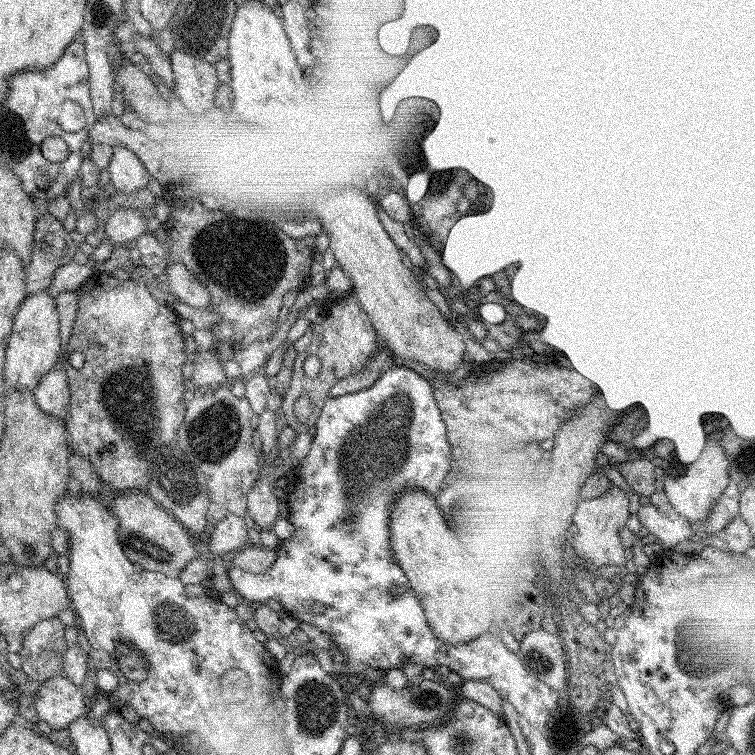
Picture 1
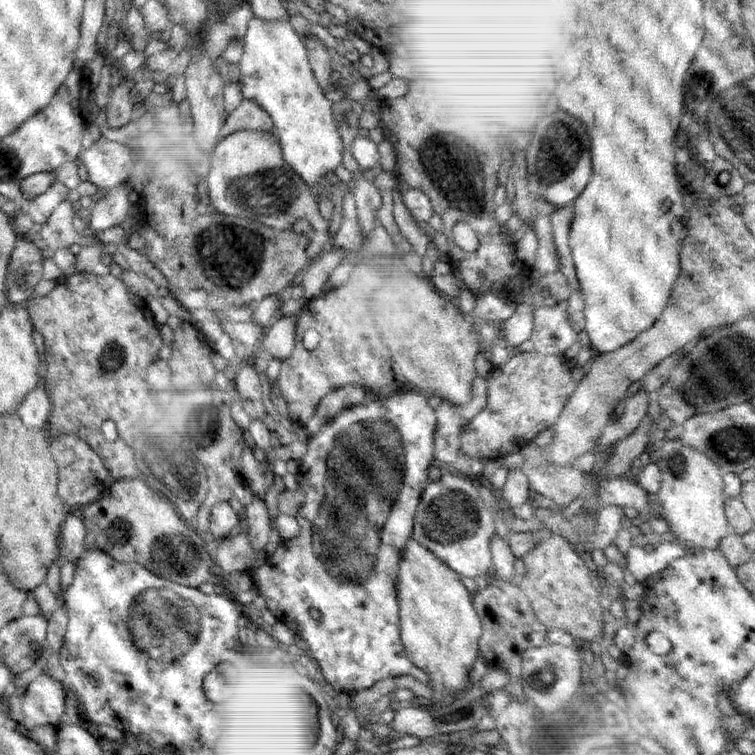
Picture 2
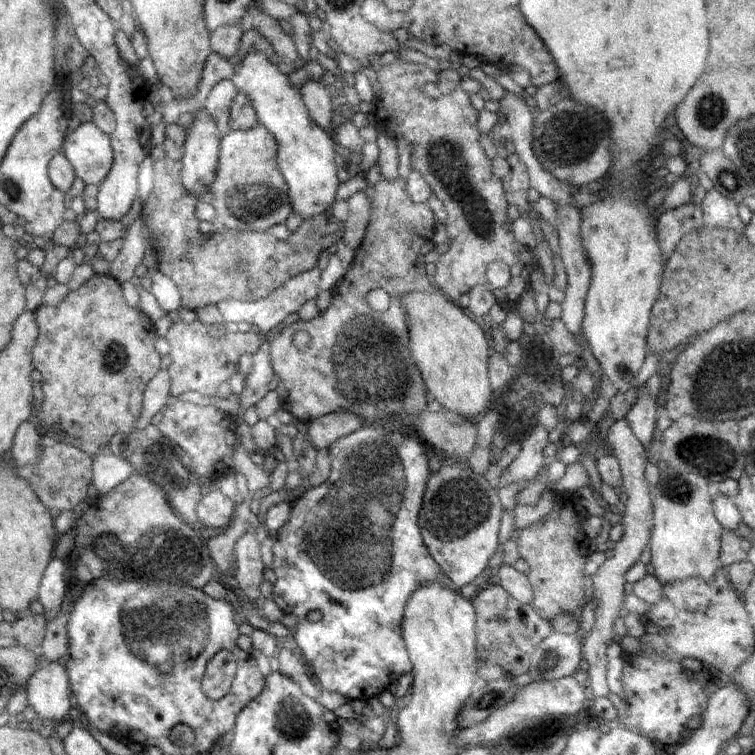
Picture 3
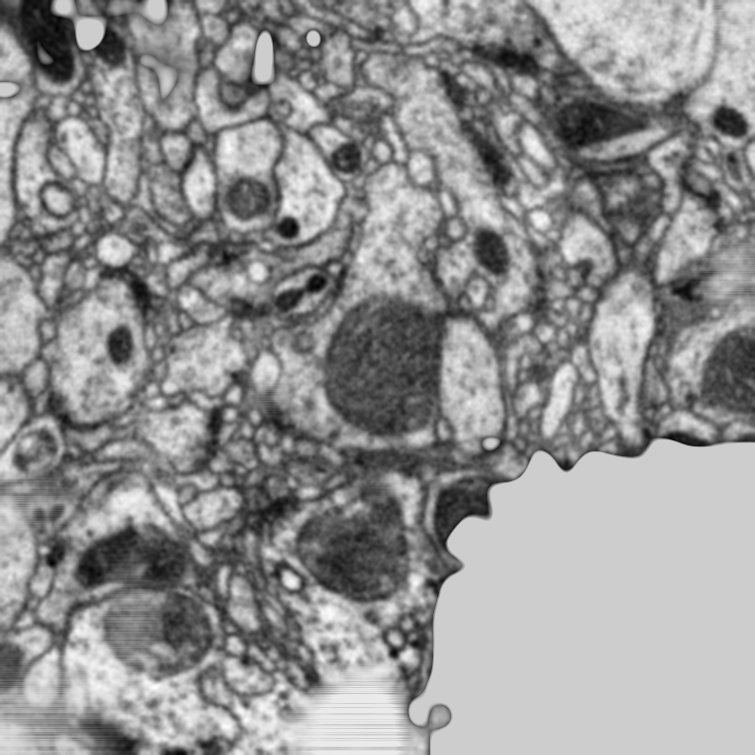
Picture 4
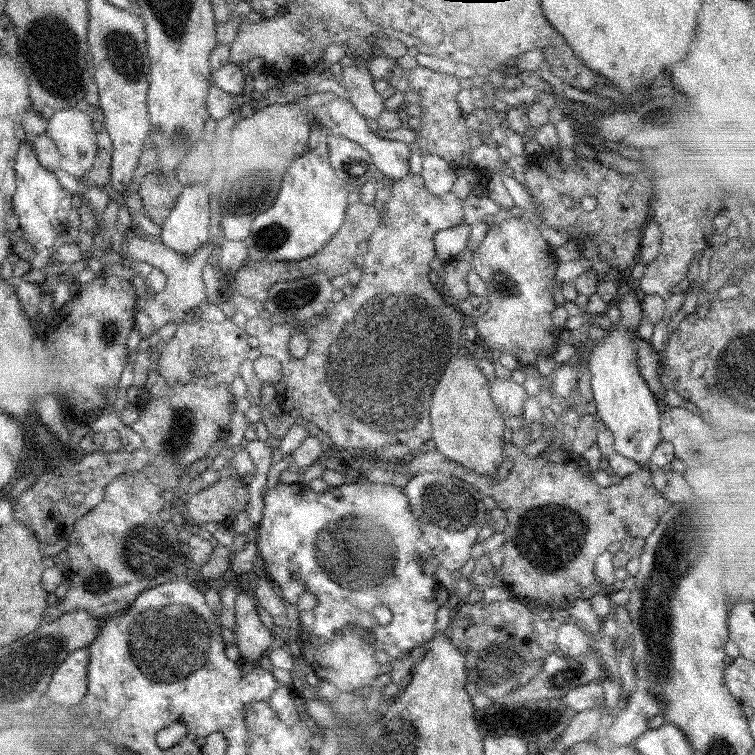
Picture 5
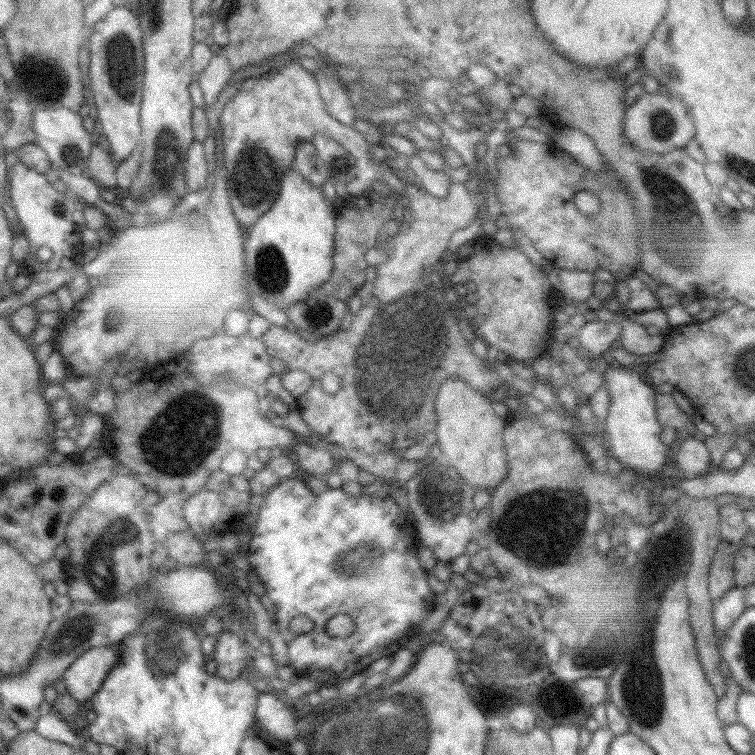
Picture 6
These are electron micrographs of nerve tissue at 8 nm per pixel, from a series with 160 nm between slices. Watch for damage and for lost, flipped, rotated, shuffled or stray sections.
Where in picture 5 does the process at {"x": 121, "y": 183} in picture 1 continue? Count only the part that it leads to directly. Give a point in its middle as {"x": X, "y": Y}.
{"x": 71, "y": 131}

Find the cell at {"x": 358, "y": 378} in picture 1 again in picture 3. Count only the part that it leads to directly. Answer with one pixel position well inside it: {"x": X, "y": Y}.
{"x": 323, "y": 433}

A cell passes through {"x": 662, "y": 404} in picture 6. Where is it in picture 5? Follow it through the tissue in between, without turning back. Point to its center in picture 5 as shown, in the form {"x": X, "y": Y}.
{"x": 691, "y": 437}

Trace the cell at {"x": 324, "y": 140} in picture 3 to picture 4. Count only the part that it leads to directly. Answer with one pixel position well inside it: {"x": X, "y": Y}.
{"x": 310, "y": 191}

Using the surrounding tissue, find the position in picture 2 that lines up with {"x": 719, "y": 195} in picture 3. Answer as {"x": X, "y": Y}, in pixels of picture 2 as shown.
{"x": 720, "y": 184}

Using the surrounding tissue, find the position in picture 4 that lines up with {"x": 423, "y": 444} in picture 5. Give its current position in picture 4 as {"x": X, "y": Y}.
{"x": 433, "y": 447}

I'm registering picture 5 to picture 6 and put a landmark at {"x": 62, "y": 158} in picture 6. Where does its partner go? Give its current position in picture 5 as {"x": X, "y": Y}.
{"x": 64, "y": 156}

